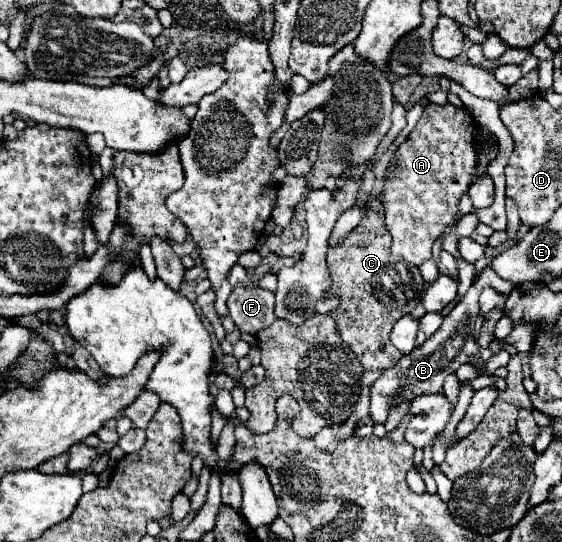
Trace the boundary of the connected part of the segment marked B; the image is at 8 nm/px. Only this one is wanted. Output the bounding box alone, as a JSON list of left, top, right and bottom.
[369,265,515,423]

